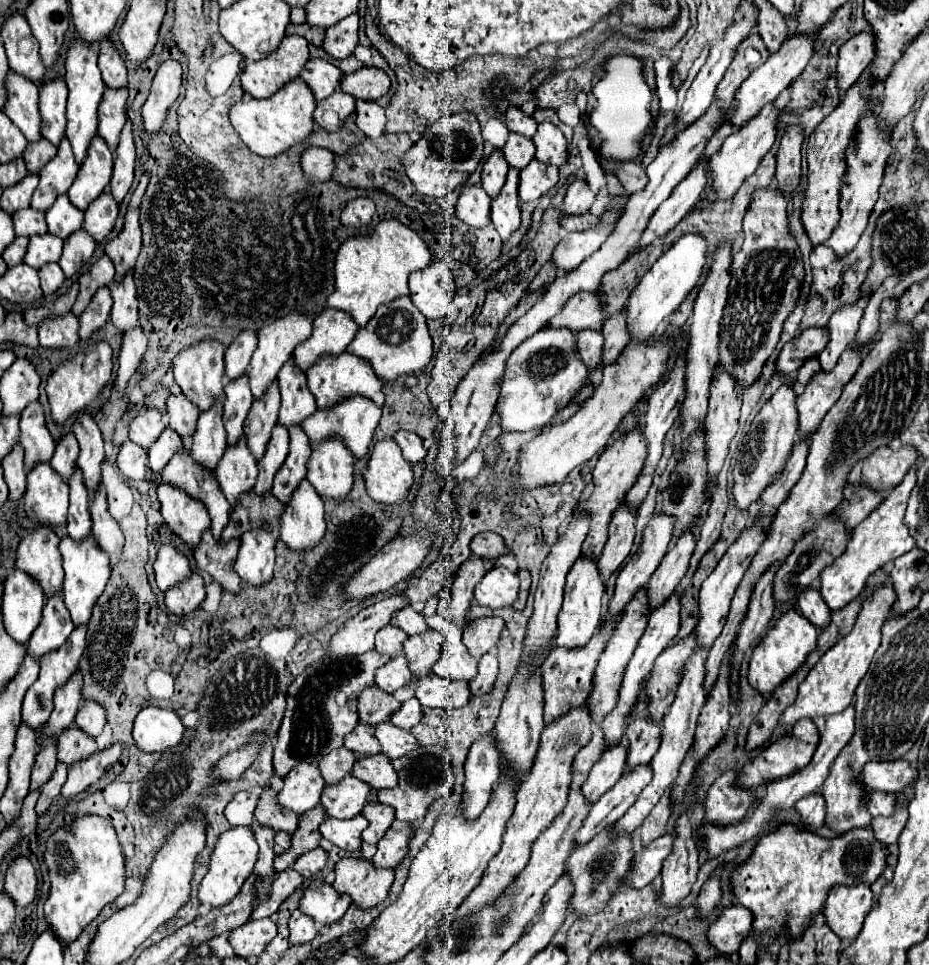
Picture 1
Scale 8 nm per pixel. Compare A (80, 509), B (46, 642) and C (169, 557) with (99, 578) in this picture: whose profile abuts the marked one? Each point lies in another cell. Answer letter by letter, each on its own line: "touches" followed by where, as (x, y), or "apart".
A: touches (76, 540)
B: touches (67, 610)
C: apart

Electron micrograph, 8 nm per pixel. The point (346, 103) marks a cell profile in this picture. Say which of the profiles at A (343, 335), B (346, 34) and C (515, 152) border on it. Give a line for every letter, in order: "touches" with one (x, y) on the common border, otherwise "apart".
A: apart
B: apart
C: apart

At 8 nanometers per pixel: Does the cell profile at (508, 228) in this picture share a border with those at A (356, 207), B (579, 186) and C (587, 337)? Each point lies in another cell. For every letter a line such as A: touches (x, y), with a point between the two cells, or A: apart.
A: apart
B: apart
C: apart

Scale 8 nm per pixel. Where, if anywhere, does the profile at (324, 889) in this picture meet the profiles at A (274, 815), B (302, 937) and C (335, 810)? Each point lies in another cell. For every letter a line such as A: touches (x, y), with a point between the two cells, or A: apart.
A: apart
B: touches (309, 917)
C: apart

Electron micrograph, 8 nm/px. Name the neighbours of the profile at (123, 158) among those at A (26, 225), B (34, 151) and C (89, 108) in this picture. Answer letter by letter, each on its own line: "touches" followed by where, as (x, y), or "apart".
A: apart
B: apart
C: apart

